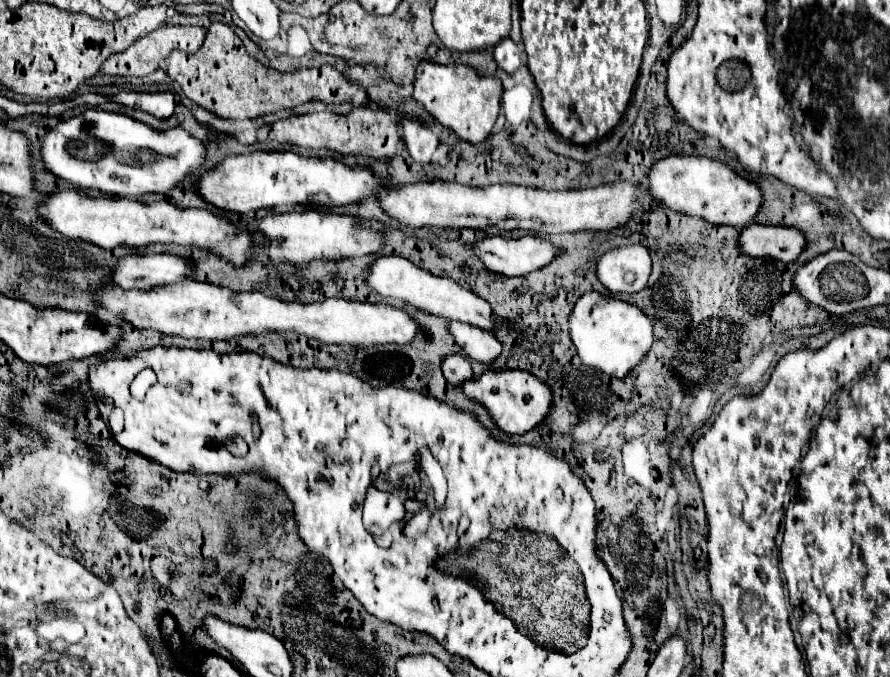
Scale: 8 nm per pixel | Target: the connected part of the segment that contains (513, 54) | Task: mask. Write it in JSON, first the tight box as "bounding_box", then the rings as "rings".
{"bounding_box":[493,38,521,74],"rings":[[[511,38],[501,40],[495,46],[493,54],[495,54],[495,62],[509,74],[515,72],[519,68],[519,64],[521,64],[521,50],[517,48],[517,44]]]}

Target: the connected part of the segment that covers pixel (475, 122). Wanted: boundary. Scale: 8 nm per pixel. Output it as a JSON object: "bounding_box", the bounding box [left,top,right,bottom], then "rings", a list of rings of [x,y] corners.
{"bounding_box":[413,60,503,142],"rings":[[[423,60],[417,66],[417,78],[413,86],[413,98],[423,104],[425,110],[445,128],[451,128],[467,142],[483,142],[499,118],[503,96],[501,80],[495,76],[481,76],[471,66],[445,66]]]}

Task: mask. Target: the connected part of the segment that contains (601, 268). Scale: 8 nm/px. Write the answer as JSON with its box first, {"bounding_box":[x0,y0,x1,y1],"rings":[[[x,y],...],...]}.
{"bounding_box":[597,246,651,294],"rings":[[[621,246],[603,254],[597,262],[599,282],[615,294],[633,294],[645,288],[651,274],[651,256],[645,246]]]}

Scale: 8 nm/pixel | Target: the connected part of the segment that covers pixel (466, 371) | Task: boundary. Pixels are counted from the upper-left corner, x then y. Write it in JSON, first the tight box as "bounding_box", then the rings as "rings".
{"bounding_box":[441,354,473,384],"rings":[[[461,354],[445,356],[441,362],[441,372],[449,384],[461,384],[461,380],[471,380],[473,370],[469,366],[469,360]]]}

